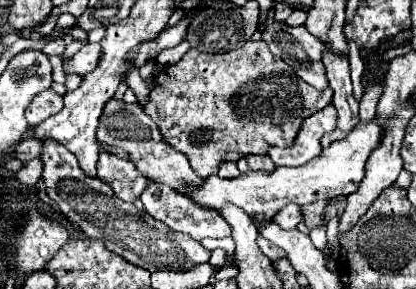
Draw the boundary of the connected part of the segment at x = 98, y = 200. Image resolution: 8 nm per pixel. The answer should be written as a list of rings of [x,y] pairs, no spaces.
[[[43,139],[43,179],[47,185],[47,195],[61,207],[63,215],[75,223],[85,237],[99,239],[107,249],[115,251],[129,263],[143,267],[147,271],[191,271],[199,263],[207,263],[211,251],[207,251],[199,241],[171,231],[165,223],[159,223],[143,209],[137,209],[133,203],[125,203],[113,195],[111,185],[105,181],[87,179],[83,171],[79,171],[79,163],[75,155],[71,155],[63,145],[53,139]]]

